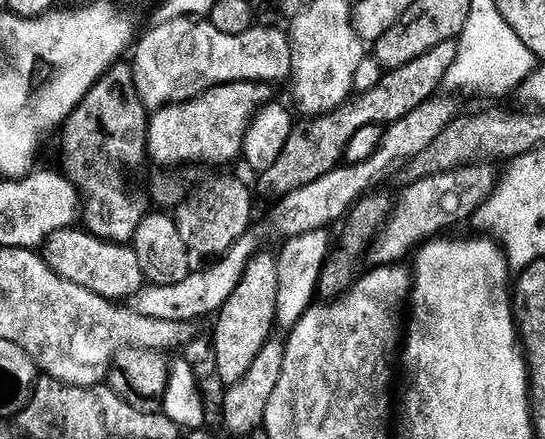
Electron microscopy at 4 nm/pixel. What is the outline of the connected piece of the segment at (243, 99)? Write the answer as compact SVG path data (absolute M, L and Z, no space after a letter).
M268 83L220 84L194 100L156 109L148 121L148 159L157 164L197 164L200 160L233 160L236 156L238 159L242 155L253 117L270 103L269 90Z

